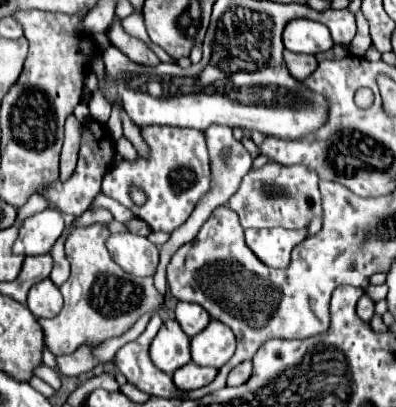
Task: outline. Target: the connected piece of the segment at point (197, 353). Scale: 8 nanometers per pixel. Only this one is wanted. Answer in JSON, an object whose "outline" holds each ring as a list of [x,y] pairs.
{"outline":[[[211,319],[211,323],[191,339],[191,359],[197,365],[223,367],[235,353],[235,335],[221,321]]]}

